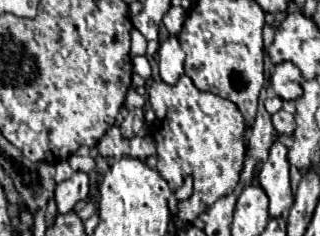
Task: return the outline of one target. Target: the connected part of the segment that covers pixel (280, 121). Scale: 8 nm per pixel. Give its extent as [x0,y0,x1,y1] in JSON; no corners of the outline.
[273,110,295,136]

